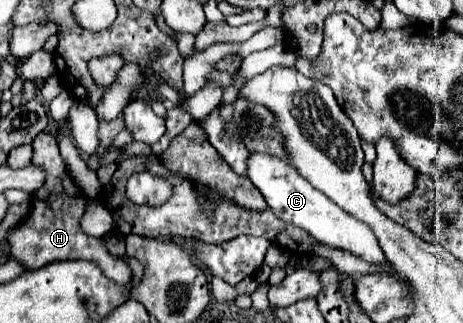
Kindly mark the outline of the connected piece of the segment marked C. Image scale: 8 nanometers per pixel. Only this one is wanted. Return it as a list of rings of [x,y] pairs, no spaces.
[[[252,153],[246,165],[248,165],[248,179],[264,195],[268,207],[278,219],[304,229],[308,235],[312,235],[316,241],[324,245],[348,251],[372,265],[386,263],[386,255],[382,253],[372,229],[366,223],[352,217],[350,213],[346,213],[344,209],[340,209],[336,203],[332,203],[322,191],[314,189],[304,177],[298,175],[298,171],[290,163],[270,153]]]

